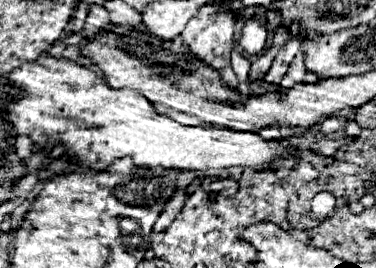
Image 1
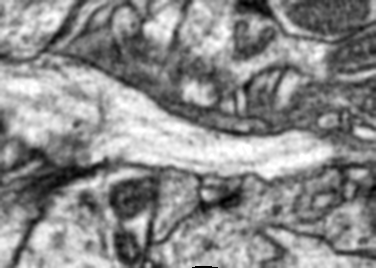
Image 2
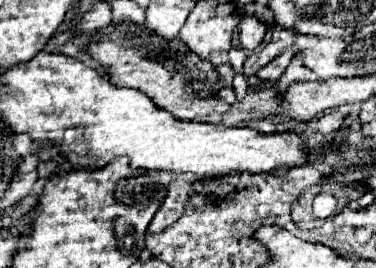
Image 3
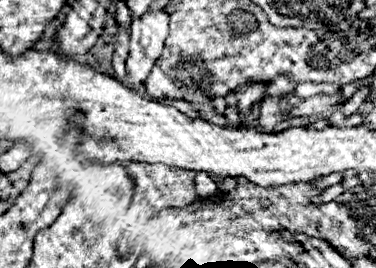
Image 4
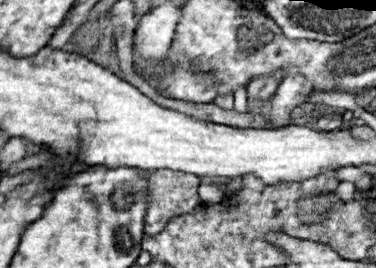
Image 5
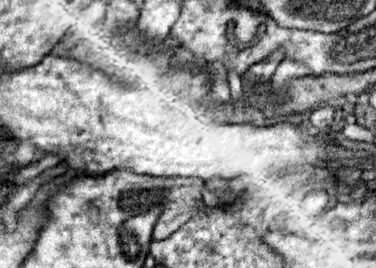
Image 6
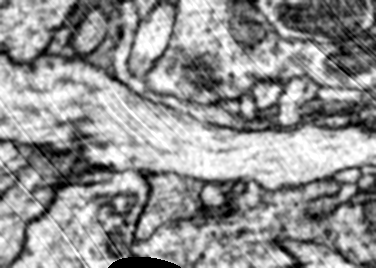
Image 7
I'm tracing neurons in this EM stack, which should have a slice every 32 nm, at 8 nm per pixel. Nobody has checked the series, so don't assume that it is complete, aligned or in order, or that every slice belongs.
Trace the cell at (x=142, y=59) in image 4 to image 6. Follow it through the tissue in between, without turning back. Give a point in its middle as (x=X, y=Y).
(x=161, y=8)

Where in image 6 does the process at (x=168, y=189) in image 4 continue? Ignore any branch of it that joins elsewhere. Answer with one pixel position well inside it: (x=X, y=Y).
(x=183, y=201)

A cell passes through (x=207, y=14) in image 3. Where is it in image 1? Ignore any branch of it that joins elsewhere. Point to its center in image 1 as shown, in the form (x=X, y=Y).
(x=209, y=34)

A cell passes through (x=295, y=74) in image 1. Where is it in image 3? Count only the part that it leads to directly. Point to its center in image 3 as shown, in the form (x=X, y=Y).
(x=296, y=72)

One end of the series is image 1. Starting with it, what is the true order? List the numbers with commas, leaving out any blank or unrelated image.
1, 3, 6, 2, 5, 7, 4

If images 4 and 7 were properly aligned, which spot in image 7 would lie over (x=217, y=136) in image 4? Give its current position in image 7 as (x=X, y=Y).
(x=231, y=139)

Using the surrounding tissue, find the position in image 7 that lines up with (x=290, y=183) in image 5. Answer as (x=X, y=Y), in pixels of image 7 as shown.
(x=292, y=186)

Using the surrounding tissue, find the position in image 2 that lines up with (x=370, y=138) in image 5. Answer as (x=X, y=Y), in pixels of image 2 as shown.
(x=371, y=138)

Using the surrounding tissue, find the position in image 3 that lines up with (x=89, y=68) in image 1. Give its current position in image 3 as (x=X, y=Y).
(x=89, y=67)

